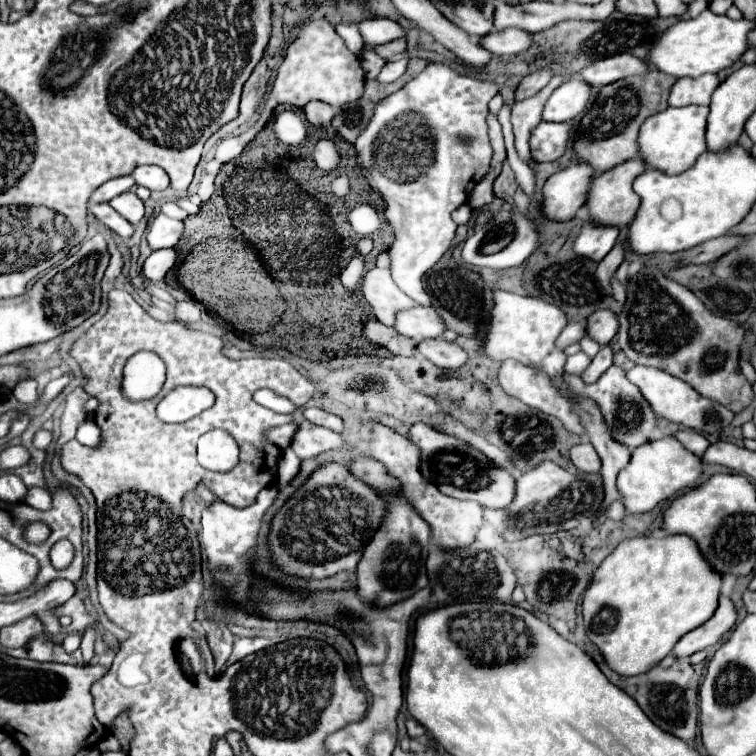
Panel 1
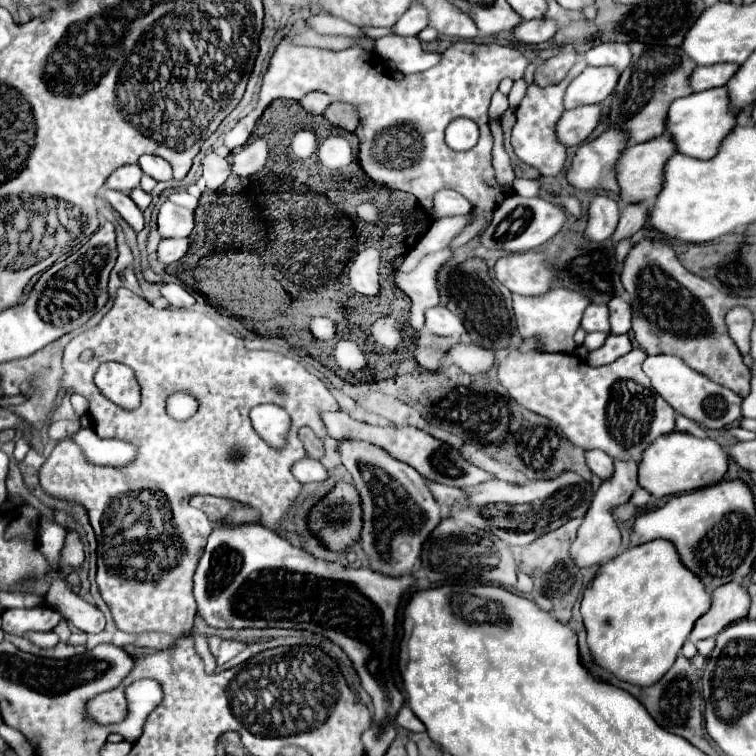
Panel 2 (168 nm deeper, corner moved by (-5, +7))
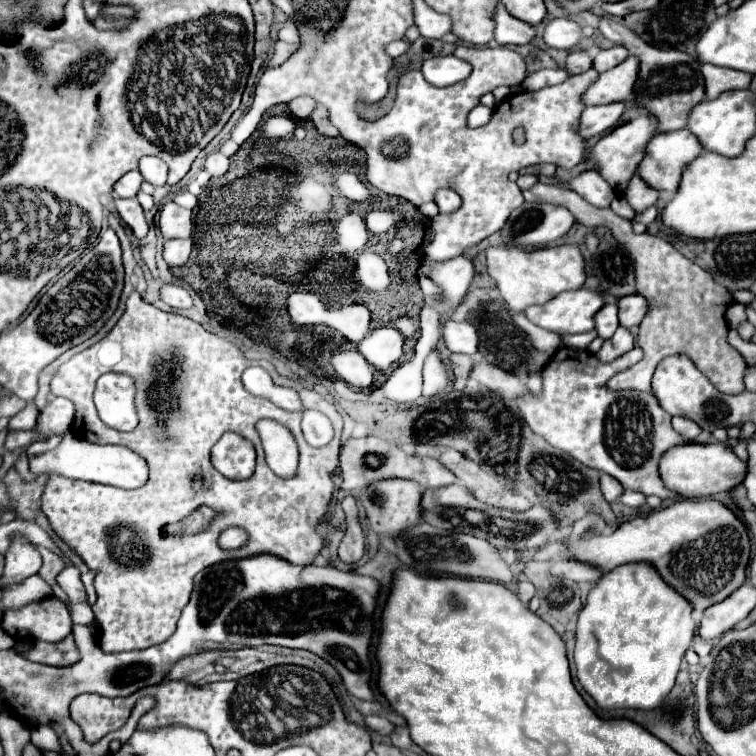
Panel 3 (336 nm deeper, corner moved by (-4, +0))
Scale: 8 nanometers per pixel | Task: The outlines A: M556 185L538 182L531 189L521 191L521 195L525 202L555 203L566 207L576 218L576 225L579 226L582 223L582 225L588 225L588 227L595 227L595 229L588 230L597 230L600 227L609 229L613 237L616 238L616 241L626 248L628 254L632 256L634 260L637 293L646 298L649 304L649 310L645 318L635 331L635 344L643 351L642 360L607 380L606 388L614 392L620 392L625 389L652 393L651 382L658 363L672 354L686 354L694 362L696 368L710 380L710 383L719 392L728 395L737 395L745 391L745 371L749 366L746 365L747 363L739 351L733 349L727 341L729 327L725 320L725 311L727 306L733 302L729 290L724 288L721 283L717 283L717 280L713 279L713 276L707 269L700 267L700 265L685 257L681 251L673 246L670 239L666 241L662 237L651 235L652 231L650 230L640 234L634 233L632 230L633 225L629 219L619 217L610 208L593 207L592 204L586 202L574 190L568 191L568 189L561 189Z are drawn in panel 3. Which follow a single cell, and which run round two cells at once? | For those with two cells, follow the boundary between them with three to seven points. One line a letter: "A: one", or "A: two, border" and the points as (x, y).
A: one

